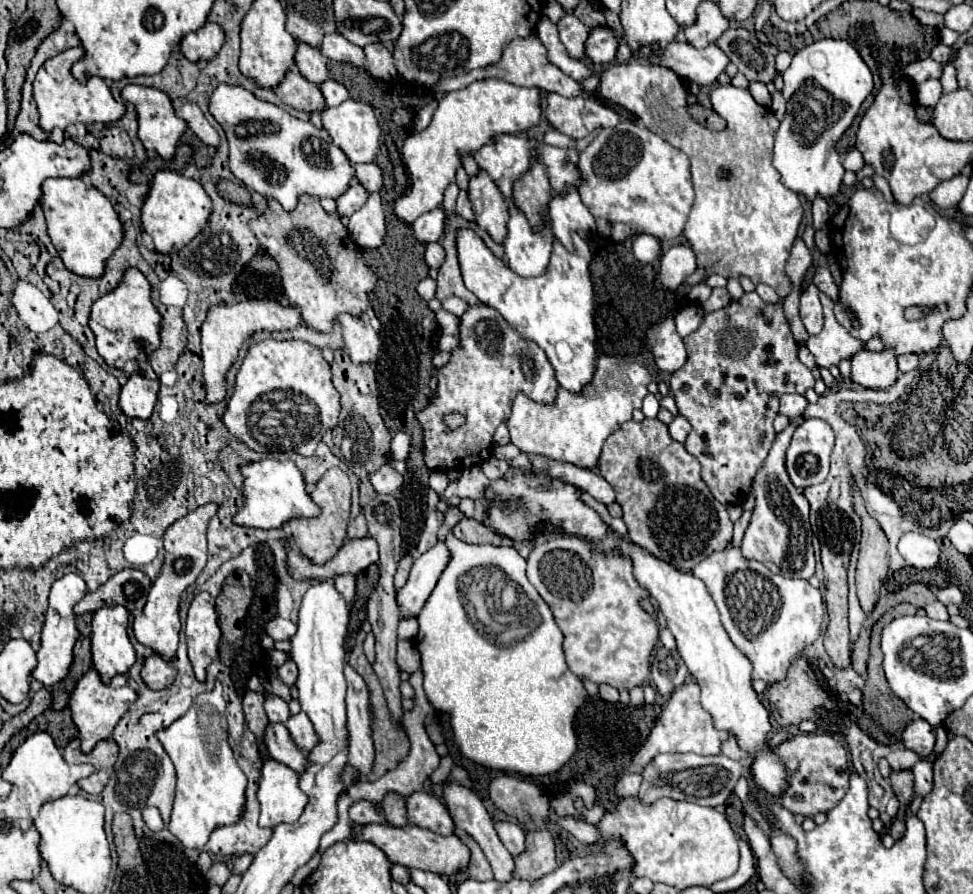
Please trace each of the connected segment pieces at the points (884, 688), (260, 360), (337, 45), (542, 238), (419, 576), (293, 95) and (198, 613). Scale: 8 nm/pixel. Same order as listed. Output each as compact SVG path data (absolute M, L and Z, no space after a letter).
M900 603L900 605L892 607L890 611L886 611L886 613L878 619L878 623L872 627L872 633L870 633L870 657L868 657L866 687L864 687L864 691L862 691L862 705L864 705L864 711L866 711L876 723L880 723L882 731L884 731L884 733L890 733L890 735L900 735L900 733L906 729L906 725L914 719L914 713L906 707L906 703L902 703L902 699L898 699L898 697L890 691L890 687L888 687L888 683L886 683L886 677L882 675L880 631L882 631L882 627L884 627L886 623L890 623L890 619L900 617L900 615L912 615L912 613L916 613L916 607L914 607L914 605L910 605L910 603Z
M298 339L252 343L234 379L234 393L222 415L226 429L258 453L300 453L312 457L326 431L338 423L340 395L332 385L322 351Z
M328 33L328 35L324 35L320 51L328 59L348 61L348 63L352 63L356 67L364 67L364 51L362 51L362 47L350 43L340 33Z
M508 199L508 203L510 203L508 205L510 219L506 225L508 233L504 239L506 261L510 269L522 277L542 275L548 265L552 243L554 243L550 225L546 223L546 227L534 231L534 227L530 227L526 219L522 219L522 211L514 207L514 199Z
M438 541L424 555L416 557L408 583L398 591L398 597L396 597L398 609L400 609L400 619L406 619L406 615L418 617L418 613L422 611L426 599L430 597L430 593L438 581L438 575L444 571L448 559L450 559L450 553L448 553L444 541Z
M290 69L284 75L282 83L278 83L278 87L274 87L274 93L286 105L292 105L294 109L300 109L300 111L306 111L306 113L322 111L326 107L318 85L304 79L296 69Z
M206 591L198 593L188 609L186 617L186 641L188 641L188 659L192 663L194 675L204 681L206 665L218 657L220 629L214 605Z

